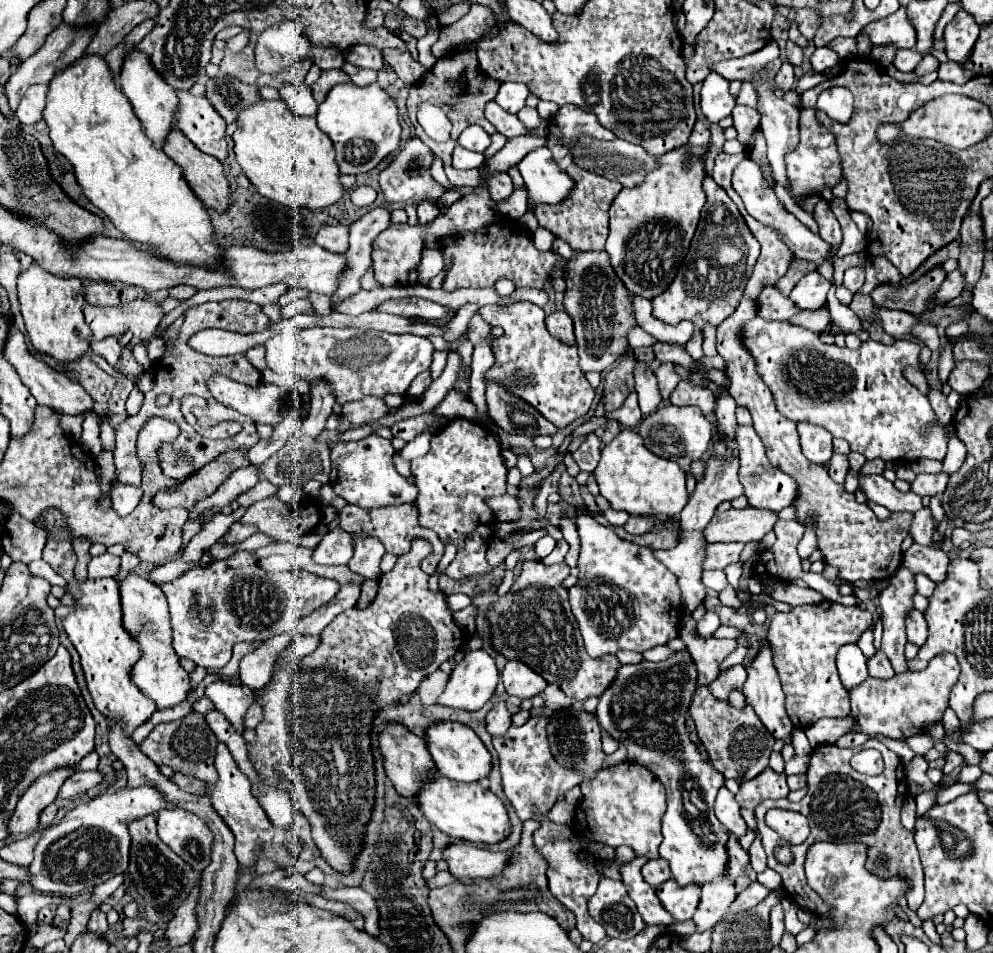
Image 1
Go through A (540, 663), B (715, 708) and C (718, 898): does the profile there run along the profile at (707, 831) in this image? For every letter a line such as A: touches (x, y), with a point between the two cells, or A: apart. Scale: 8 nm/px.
A: touches (613, 681)
B: touches (718, 771)
C: touches (714, 880)

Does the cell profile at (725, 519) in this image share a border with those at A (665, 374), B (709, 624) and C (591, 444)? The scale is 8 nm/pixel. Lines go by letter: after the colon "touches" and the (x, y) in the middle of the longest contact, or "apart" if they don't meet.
A: apart
B: apart
C: apart

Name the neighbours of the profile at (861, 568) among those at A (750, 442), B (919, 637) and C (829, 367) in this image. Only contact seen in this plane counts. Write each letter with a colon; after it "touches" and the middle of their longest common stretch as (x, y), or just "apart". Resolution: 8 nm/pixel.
A: touches (775, 466)
B: apart
C: touches (759, 375)

